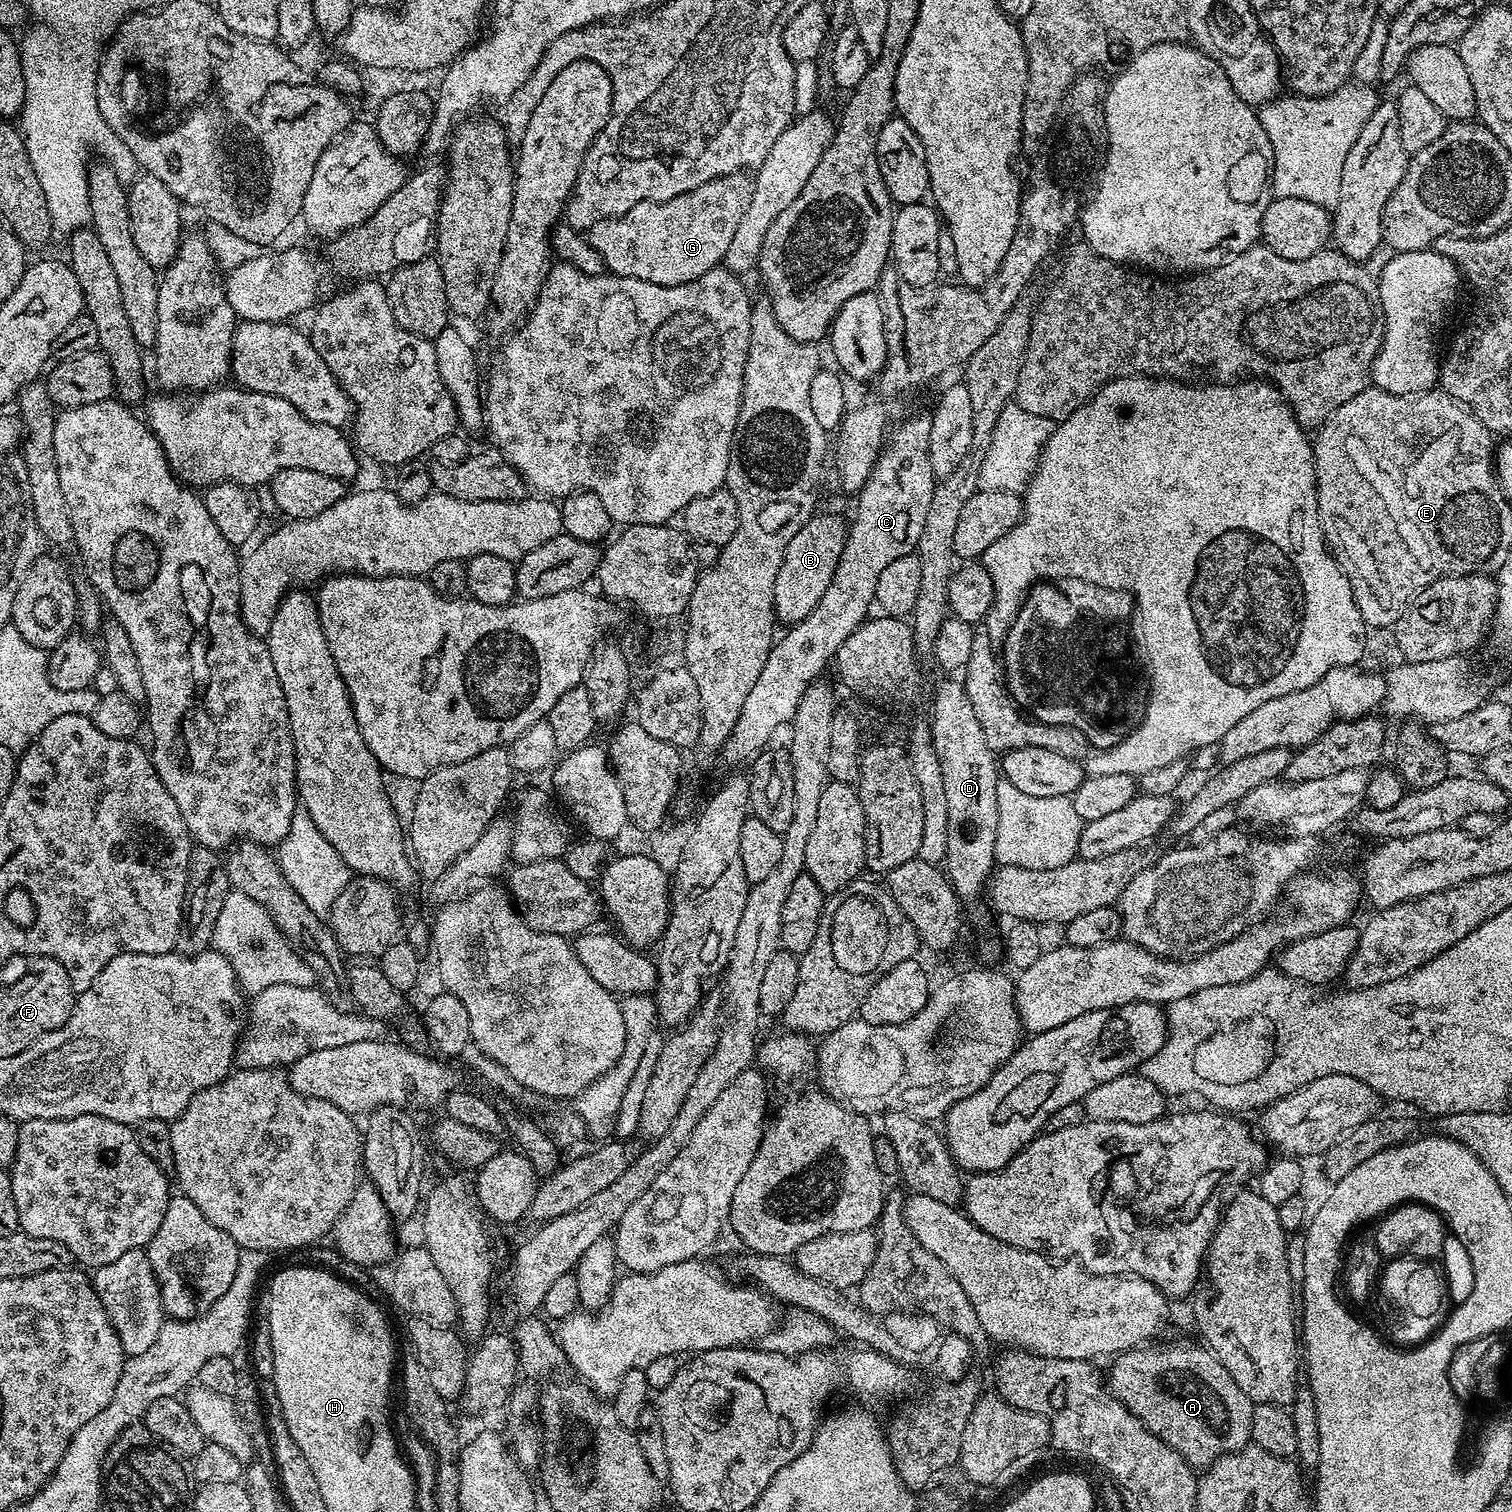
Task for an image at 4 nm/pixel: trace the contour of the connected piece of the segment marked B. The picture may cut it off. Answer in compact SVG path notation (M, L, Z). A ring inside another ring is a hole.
M813 514L790 538L790 546L786 546L786 554L782 558L782 566L778 566L778 574L774 578L774 596L772 610L777 621L784 626L791 626L810 614L814 606L826 594L826 586L830 586L830 578L834 578L834 570L838 566L838 558L842 558L842 546L846 535L846 524L836 516L820 516Z

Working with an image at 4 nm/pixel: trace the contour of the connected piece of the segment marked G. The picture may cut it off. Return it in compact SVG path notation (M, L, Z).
M741 170L714 178L698 186L698 190L678 194L678 198L662 202L638 202L638 206L626 210L626 214L598 222L593 228L587 229L586 235L594 250L602 254L605 269L612 276L633 276L658 286L678 286L694 282L723 261L730 250L734 230L738 230L738 222L742 222L742 214L746 214L746 206L750 206L750 198L754 198L754 179L747 171Z

